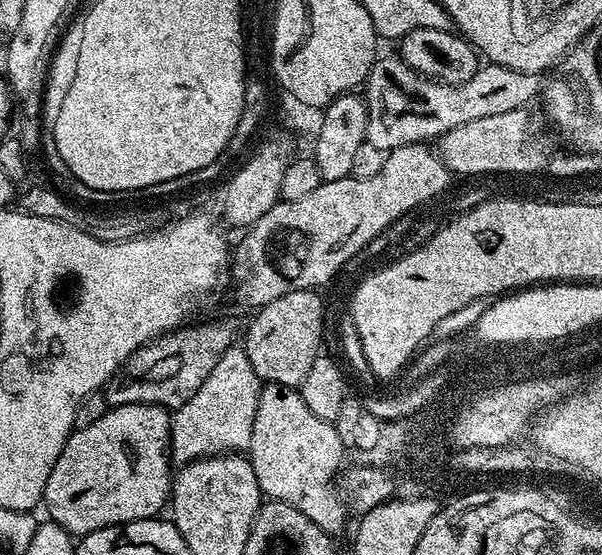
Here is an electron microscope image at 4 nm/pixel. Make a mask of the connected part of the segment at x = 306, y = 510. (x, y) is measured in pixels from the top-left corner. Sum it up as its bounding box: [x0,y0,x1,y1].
[248,383,346,537]

